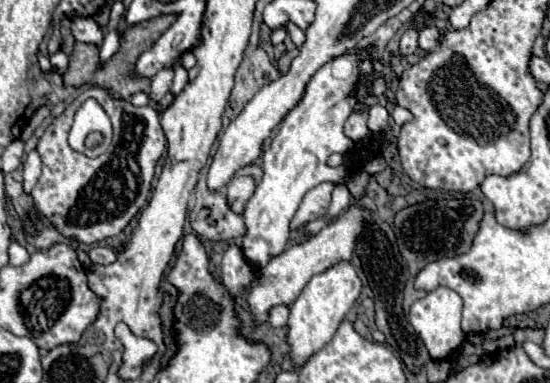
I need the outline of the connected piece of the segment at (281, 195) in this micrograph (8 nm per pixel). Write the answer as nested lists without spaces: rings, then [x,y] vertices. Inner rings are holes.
[[[343,54],[321,66],[307,82],[305,92],[297,102],[297,106],[291,108],[283,118],[281,128],[273,138],[269,150],[263,152],[263,180],[261,184],[257,184],[255,194],[251,196],[243,212],[247,232],[243,236],[241,250],[245,260],[255,270],[261,270],[285,250],[291,234],[289,222],[299,210],[305,192],[309,192],[321,182],[345,184],[349,170],[345,166],[329,168],[327,158],[333,152],[345,154],[353,146],[353,142],[343,134],[343,122],[353,112],[357,100],[355,98],[349,100],[345,92],[349,92],[349,84],[353,84],[353,80],[359,82],[359,76],[369,74],[371,70],[373,68],[369,56],[365,58],[349,54]]]

